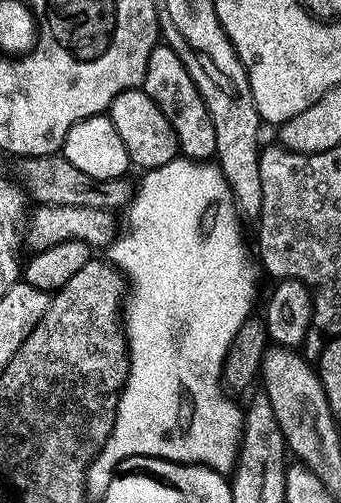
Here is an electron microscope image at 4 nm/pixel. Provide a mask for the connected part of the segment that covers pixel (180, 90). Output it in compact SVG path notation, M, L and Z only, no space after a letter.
M158 45L153 48L147 61L147 73L143 90L159 105L159 109L171 121L177 134L177 145L180 154L186 159L209 161L217 154L215 145L215 125L211 125L211 117L207 113L207 105L183 61L168 45Z

